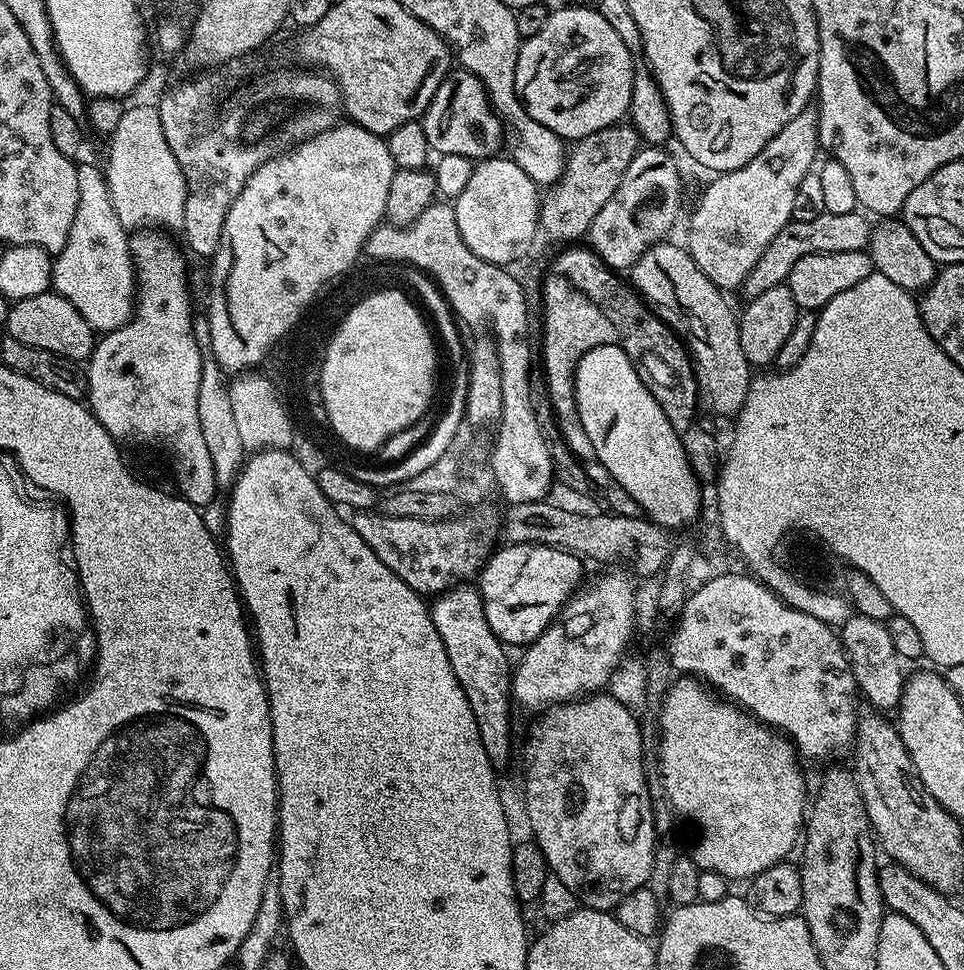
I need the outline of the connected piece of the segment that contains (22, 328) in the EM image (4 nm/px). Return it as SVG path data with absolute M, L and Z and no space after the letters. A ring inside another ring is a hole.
M55 290L15 301L8 309L6 332L7 335L18 338L18 342L26 342L26 346L38 346L42 350L50 350L50 354L73 362L87 361L95 350L98 339L90 322L86 322L86 318L82 318L82 314L74 310L71 302L59 296Z

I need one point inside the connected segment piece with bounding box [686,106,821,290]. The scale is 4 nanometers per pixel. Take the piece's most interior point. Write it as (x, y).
(739, 212)

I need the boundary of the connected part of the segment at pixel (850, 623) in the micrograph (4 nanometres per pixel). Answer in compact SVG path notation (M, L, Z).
M853 614L840 628L841 644L848 655L859 693L880 712L895 711L899 707L906 679L903 663L894 649L887 625L875 619Z

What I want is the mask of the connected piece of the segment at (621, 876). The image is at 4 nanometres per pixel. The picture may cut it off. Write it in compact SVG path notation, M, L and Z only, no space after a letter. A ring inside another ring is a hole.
M589 694L570 700L567 704L553 704L541 716L544 717L533 726L532 733L528 736L528 745L524 748L524 808L528 811L528 824L533 832L531 835L546 858L549 873L566 885L583 907L599 912L612 912L628 892L647 885L658 847L656 824L653 820L654 805L652 806L652 796L648 793L648 776L644 773L644 736L636 721L639 720L637 713L631 712L609 694Z

